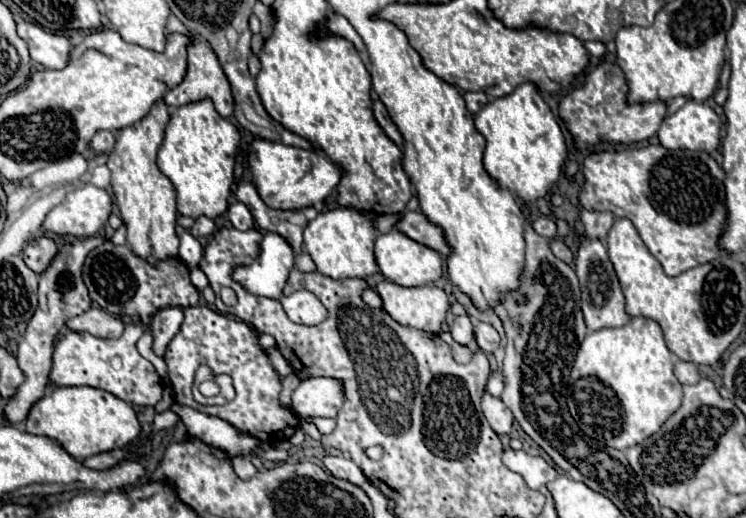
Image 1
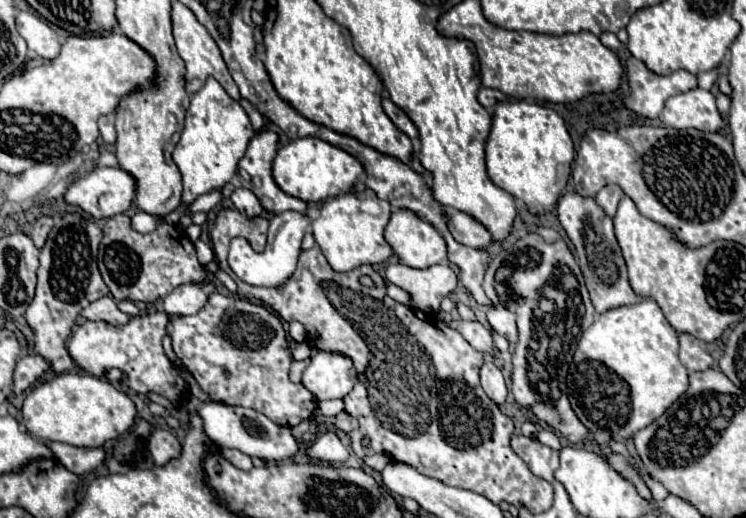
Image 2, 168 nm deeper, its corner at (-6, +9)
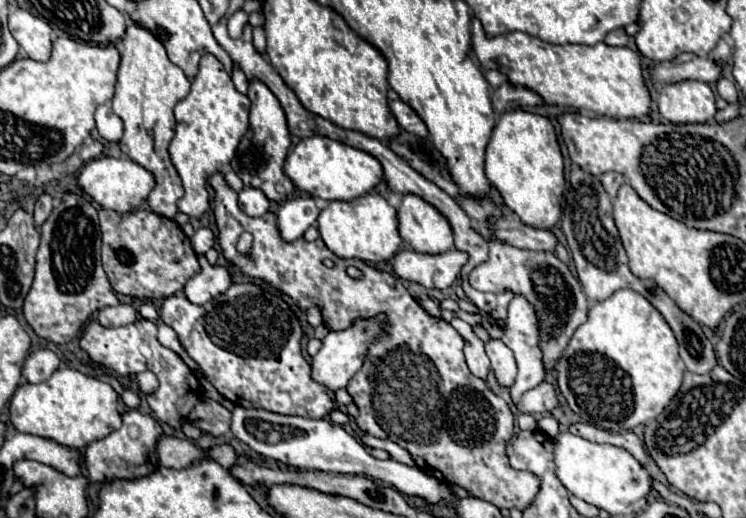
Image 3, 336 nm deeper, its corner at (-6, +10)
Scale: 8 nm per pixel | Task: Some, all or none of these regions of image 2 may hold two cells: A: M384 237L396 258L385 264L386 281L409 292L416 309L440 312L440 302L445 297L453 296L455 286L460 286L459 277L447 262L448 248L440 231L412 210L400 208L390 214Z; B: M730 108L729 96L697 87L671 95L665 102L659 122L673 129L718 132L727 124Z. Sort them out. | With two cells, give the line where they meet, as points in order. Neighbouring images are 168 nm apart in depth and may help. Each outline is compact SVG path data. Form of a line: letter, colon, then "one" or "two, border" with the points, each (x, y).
A: two, border (395, 259), (419, 268), (434, 263), (446, 262)
B: two, border (715, 94), (715, 105), (725, 124)

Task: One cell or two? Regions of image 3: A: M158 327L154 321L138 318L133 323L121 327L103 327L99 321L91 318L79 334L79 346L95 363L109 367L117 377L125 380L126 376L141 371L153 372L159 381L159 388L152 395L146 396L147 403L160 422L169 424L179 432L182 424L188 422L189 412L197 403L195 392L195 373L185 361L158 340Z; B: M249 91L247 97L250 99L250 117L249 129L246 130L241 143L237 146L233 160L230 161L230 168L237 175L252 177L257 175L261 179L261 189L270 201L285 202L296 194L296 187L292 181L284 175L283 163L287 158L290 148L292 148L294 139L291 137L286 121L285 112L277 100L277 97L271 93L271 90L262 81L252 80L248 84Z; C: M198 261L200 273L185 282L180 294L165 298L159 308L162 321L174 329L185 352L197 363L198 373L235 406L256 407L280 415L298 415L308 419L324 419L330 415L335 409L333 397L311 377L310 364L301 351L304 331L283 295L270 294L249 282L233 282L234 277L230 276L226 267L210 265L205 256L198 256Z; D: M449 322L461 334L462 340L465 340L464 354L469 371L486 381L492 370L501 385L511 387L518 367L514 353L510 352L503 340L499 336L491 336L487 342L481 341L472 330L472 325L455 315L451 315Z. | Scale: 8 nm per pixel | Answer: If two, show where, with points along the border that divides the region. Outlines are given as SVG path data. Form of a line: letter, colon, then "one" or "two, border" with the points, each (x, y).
A: one
B: one
C: two, border (233, 283), (223, 292), (203, 304), (195, 304), (180, 293)
D: two, border (484, 342), (483, 347), (492, 369)

